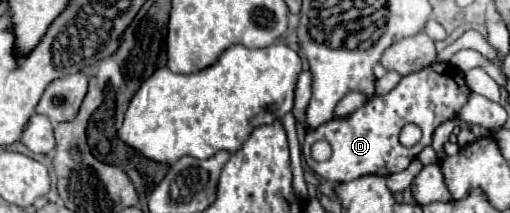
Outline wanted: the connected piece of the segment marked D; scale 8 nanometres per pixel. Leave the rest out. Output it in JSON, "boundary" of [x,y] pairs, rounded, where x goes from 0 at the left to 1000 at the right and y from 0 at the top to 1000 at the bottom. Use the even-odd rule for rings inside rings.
{"boundary":[[[853,291],[841,319],[790,357],[763,441],[731,451],[724,479],[716,479],[712,507],[704,507],[688,545],[645,563],[629,582],[625,610],[618,601],[614,620],[602,620],[594,667],[594,732],[614,808],[657,864],[696,845],[716,817],[763,826],[771,808],[786,808],[810,761],[810,742],[818,742],[818,723],[833,685],[845,676],[853,601],[876,563],[888,563],[916,469],[920,413],[908,347],[892,319],[884,329],[869,291]],[[798,573],[814,573],[829,610],[825,657],[806,695],[794,695],[782,667],[782,620]],[[622,657],[641,657],[653,695],[653,723],[641,761],[618,761],[610,742],[610,676]]]}

